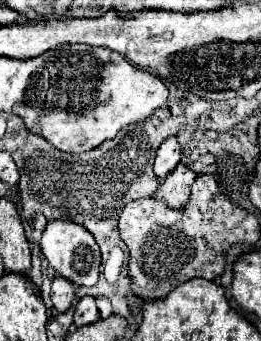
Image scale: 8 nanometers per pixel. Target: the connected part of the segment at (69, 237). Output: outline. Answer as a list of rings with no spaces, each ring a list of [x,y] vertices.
[[[53,219],[47,223],[43,235],[41,235],[41,253],[45,255],[45,259],[49,261],[49,265],[63,275],[65,279],[69,279],[75,285],[85,285],[91,287],[97,283],[99,277],[99,265],[101,265],[101,251],[97,241],[93,239],[93,235],[83,229],[81,225],[73,223],[73,221],[63,221],[63,219]]]

